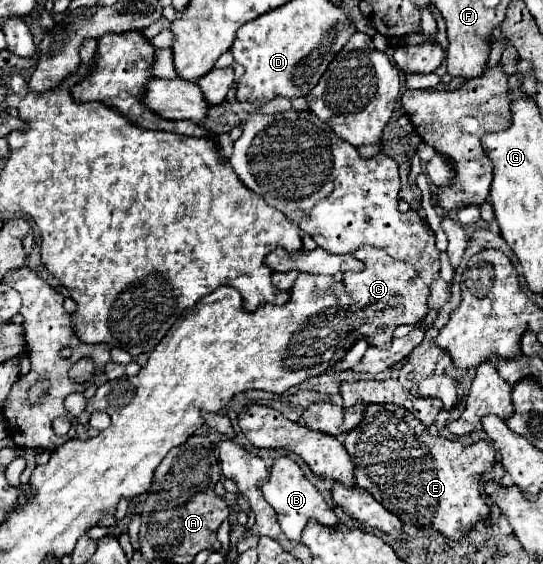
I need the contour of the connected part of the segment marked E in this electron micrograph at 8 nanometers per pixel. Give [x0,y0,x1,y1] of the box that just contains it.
[344,405,496,541]

